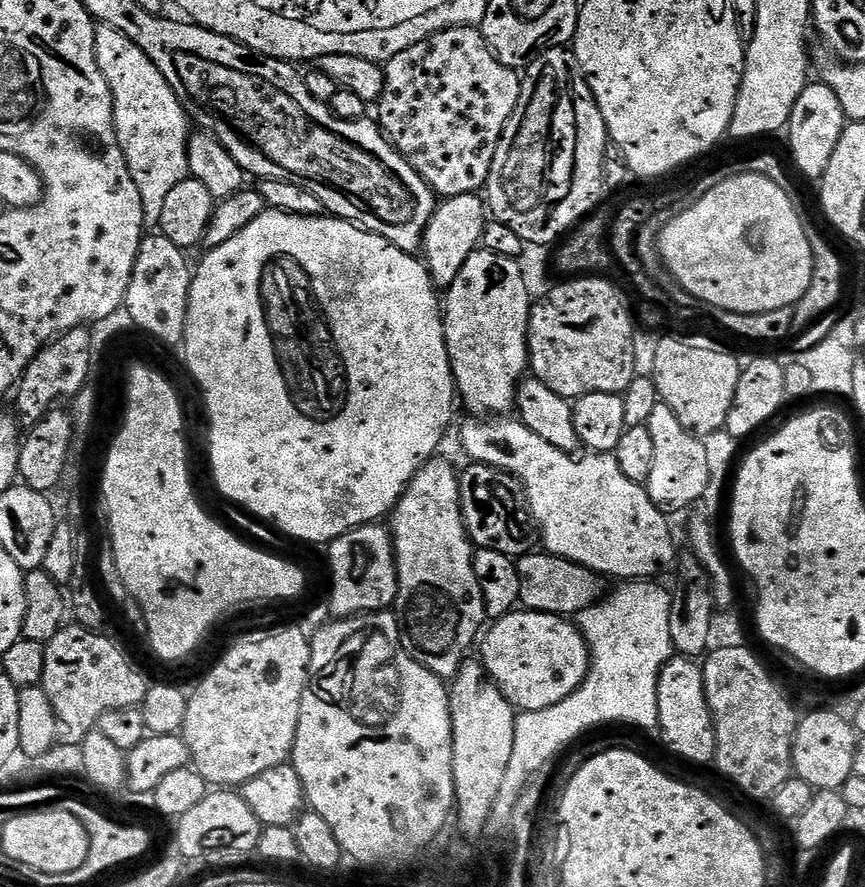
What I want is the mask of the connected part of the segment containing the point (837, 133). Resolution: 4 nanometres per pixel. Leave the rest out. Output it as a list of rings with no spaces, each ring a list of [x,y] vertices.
[[[809,82],[802,94],[798,94],[798,102],[794,102],[794,110],[790,114],[786,129],[792,160],[806,179],[813,182],[823,180],[826,166],[830,166],[830,158],[834,158],[834,150],[842,138],[845,127],[846,117],[842,110],[842,102],[838,102],[838,94],[834,94],[834,90],[830,90],[828,84]]]

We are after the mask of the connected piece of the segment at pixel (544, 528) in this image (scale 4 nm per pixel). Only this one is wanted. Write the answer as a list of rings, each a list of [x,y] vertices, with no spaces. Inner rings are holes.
[[[484,418],[472,423],[476,424],[468,424],[460,432],[464,452],[469,456],[467,459],[501,468],[503,472],[520,479],[528,493],[528,508],[536,522],[545,553],[581,564],[604,578],[617,576],[620,582],[656,578],[659,572],[677,563],[678,555],[676,544],[672,541],[672,528],[668,525],[669,517],[658,506],[654,506],[645,485],[630,482],[630,478],[622,474],[622,466],[618,466],[615,455],[563,452],[558,450],[558,446],[550,446],[546,438],[538,438],[538,434],[534,434],[534,430],[530,430],[518,418]]]

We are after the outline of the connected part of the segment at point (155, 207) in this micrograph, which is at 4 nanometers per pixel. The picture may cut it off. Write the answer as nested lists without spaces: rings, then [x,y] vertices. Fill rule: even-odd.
[[[97,25],[95,54],[99,69],[112,91],[116,133],[130,178],[134,178],[134,186],[138,186],[138,194],[142,194],[144,223],[148,226],[159,225],[166,194],[190,176],[190,117],[166,78],[162,78],[162,72],[154,66],[153,60],[146,57],[145,52],[125,35],[108,25]]]

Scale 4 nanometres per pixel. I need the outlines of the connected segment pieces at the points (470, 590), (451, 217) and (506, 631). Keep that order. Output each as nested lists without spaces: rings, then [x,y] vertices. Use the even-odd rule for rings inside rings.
[[[433,458],[420,469],[408,489],[400,497],[396,507],[390,513],[390,531],[392,543],[396,545],[396,591],[395,611],[403,625],[402,632],[406,637],[406,647],[422,666],[448,682],[456,677],[460,665],[464,663],[468,652],[477,643],[482,629],[485,627],[486,613],[482,586],[478,586],[478,578],[474,574],[472,557],[474,545],[464,529],[464,515],[460,509],[460,477],[458,468],[448,460]]]
[[[477,193],[447,197],[437,207],[424,231],[422,245],[422,259],[428,265],[428,273],[432,275],[432,283],[437,289],[447,290],[454,278],[458,278],[458,270],[462,270],[466,258],[481,247],[485,223],[486,204]]]
[[[516,608],[497,617],[493,624],[481,639],[480,661],[507,700],[519,711],[537,712],[557,705],[588,676],[591,652],[579,627],[571,619]]]

